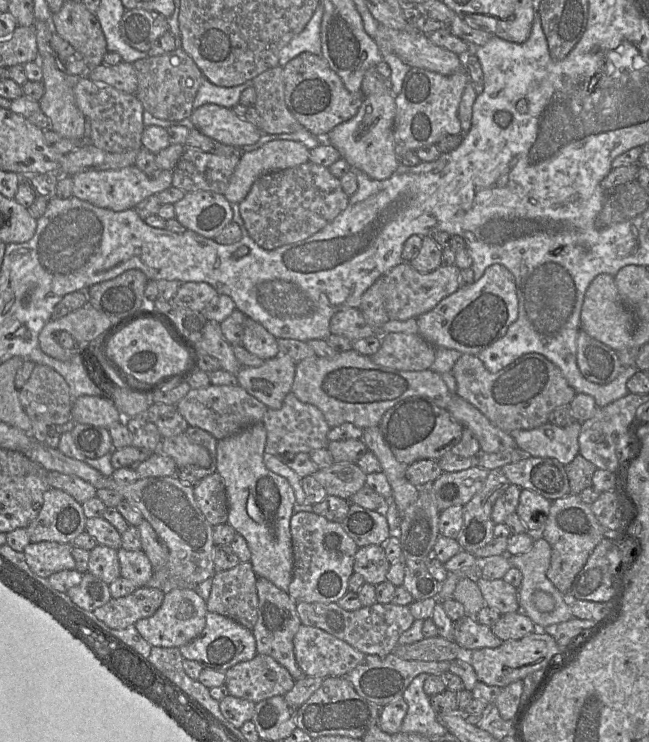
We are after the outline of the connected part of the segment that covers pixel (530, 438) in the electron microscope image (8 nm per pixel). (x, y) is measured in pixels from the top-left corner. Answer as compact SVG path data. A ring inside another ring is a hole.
M575 420L568 426L560 427L549 422L531 429L514 430L509 433L519 449L526 451L533 457L547 457L559 461L563 465L569 464L579 454L579 435L582 423Z

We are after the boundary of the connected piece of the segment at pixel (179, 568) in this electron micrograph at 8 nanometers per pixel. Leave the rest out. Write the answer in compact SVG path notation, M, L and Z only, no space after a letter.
M176 475L142 478L129 484L119 484L112 477L104 477L102 488L121 494L150 523L168 548L166 565L159 571L153 571L146 586L162 590L172 577L180 577L190 585L197 585L214 576L213 526L206 520L195 500L193 485L183 483Z

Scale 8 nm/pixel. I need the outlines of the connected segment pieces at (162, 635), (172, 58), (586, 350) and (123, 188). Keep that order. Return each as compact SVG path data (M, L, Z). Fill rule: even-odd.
M178 588L165 593L160 608L151 617L138 620L135 627L152 646L179 648L202 633L207 613L205 601L193 588Z
M177 46L173 51L161 56L147 56L133 63L138 88L135 93L144 110L154 117L169 121L189 118L194 111L193 102L203 78L206 78L195 61Z
M581 328L577 337L576 359L582 375L600 385L612 382L625 368L615 350L589 336Z
M135 165L115 170L92 170L81 172L72 176L73 196L89 202L97 207L106 208L113 211L124 211L134 209L134 207L146 197L158 194L172 186L172 170L156 170L153 174L146 174Z

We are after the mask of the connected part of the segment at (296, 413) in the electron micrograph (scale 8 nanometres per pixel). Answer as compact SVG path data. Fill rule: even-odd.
M293 392L287 394L280 409L268 408L262 422L267 431L265 446L267 455L310 453L313 450L327 448L329 444L327 434L331 428L322 412L312 404L301 402Z

